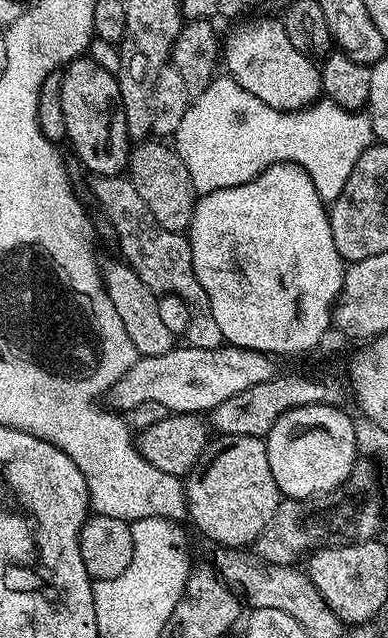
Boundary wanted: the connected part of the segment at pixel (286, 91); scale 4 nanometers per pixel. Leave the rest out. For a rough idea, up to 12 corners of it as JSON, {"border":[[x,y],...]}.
{"border":[[280,19],[241,24],[223,68],[280,112],[322,95],[321,69]]}

